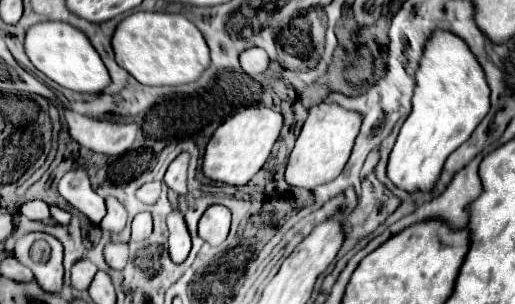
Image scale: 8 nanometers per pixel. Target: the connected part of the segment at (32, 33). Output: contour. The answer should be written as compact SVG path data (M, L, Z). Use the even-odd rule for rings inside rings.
M40 22L34 24L24 38L24 52L44 76L62 88L82 92L82 94L98 94L110 84L110 76L106 66L102 64L98 52L92 48L88 38L80 34L80 30L66 26L64 22Z

